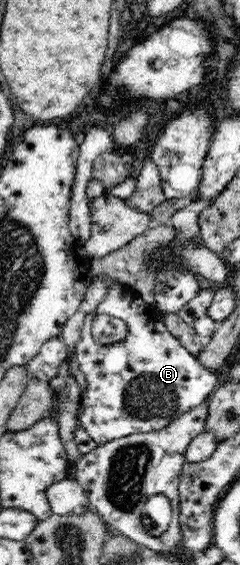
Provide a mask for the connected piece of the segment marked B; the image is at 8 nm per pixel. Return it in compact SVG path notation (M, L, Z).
M110 277L102 279L109 287L102 302L98 303L96 312L124 320L127 325L127 335L120 342L101 345L92 336L91 327L95 313L90 313L84 320L80 340L76 344L75 353L79 369L85 374L87 381L87 388L81 394L76 414L80 425L98 445L130 436L130 434L160 430L171 420L209 399L210 394L219 385L216 372L204 368L198 359L182 346L180 340L166 329L165 323L153 305L141 302L139 293L128 286Z

